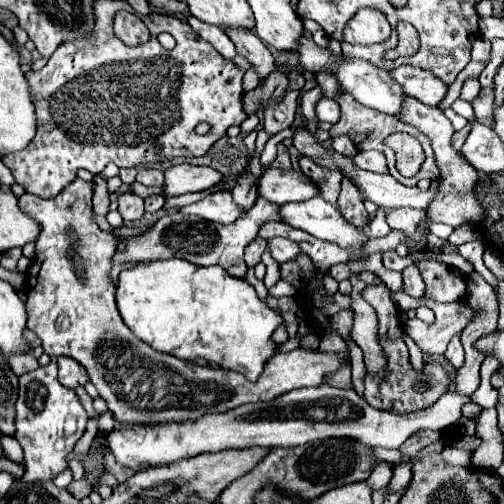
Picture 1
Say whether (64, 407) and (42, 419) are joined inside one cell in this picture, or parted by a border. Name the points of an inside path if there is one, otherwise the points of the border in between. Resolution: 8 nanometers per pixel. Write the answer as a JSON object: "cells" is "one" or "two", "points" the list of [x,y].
{"cells":"one","points":[[56,419]]}

